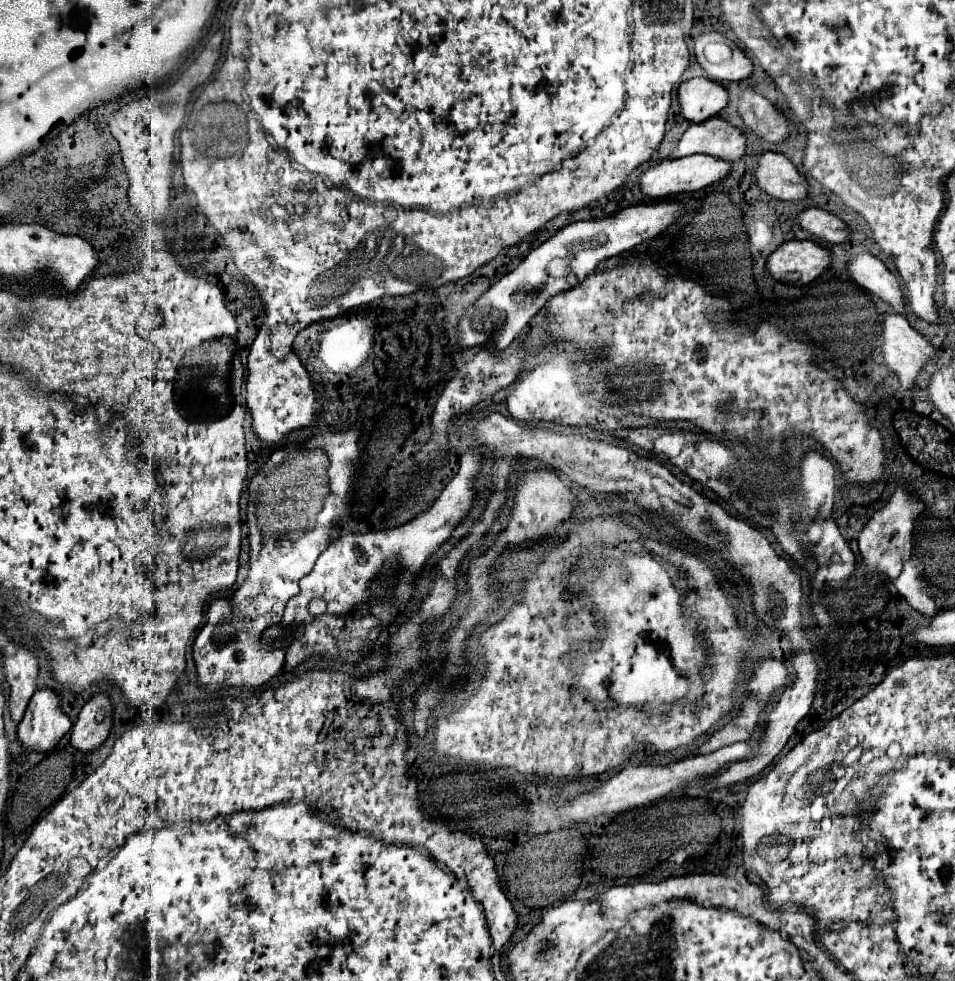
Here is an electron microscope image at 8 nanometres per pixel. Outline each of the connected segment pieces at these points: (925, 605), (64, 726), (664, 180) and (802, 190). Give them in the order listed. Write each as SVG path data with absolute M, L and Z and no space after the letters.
M903 562L903 570L893 580L893 586L907 600L909 606L913 606L915 610L919 610L927 618L931 618L935 614L935 602L929 596L929 592L923 588L921 576L919 576L917 568L911 562Z
M39 688L27 704L17 736L25 748L47 752L69 728L71 718L63 710L61 696L53 688Z
M695 154L689 158L681 158L681 160L663 160L661 164L647 168L639 176L639 190L641 190L641 194L645 194L653 200L683 194L683 192L695 192L695 190L701 190L701 188L725 178L729 174L729 170L731 170L729 162L721 162L721 158L709 158L703 154Z
M761 152L755 166L757 186L779 200L803 200L807 196L807 182L797 168L777 152Z

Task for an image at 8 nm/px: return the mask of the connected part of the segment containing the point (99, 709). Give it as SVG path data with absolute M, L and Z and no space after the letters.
M93 694L81 708L77 722L71 728L71 744L79 750L99 748L113 726L113 704L107 694Z

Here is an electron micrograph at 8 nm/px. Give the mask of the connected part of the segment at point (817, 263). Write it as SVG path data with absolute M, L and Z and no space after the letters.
M811 240L783 242L767 258L767 272L773 280L805 286L819 278L831 264L829 252Z

